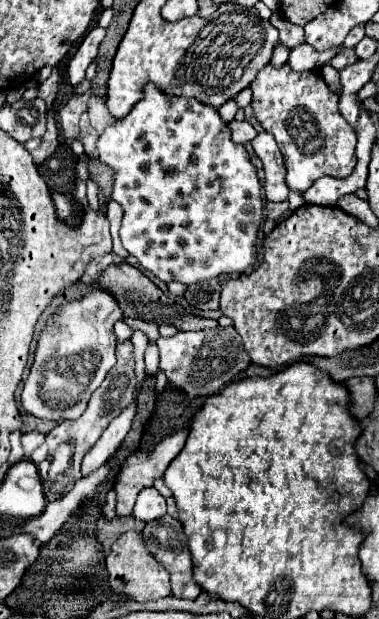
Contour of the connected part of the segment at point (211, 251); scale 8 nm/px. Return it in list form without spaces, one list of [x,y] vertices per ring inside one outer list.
[[[148,85],[144,89],[144,99],[138,101],[136,107],[124,119],[106,127],[104,135],[98,139],[98,149],[100,149],[100,161],[106,163],[114,171],[112,197],[124,209],[124,219],[122,219],[122,229],[120,229],[122,245],[130,255],[134,255],[140,261],[140,265],[144,269],[152,271],[160,281],[164,281],[164,283],[178,281],[184,285],[192,285],[196,281],[218,277],[222,273],[244,273],[256,261],[256,257],[258,257],[258,231],[260,231],[260,225],[264,219],[262,217],[262,209],[264,209],[262,185],[256,177],[256,167],[250,163],[244,145],[238,145],[230,139],[230,129],[226,123],[222,123],[218,109],[212,109],[212,105],[204,105],[200,101],[182,99],[182,97],[180,97],[180,101],[168,101],[168,97],[164,97],[164,93],[160,93],[154,85]]]

